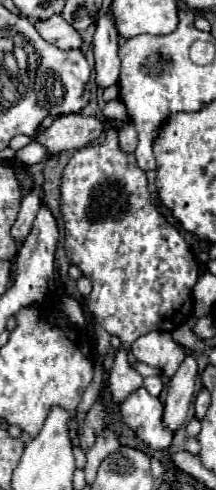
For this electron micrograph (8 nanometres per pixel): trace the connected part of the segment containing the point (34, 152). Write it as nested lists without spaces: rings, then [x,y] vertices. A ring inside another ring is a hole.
[[[32,140],[28,146],[24,146],[24,148],[16,150],[16,160],[24,162],[24,164],[28,164],[28,166],[38,164],[38,162],[42,162],[44,158],[48,158],[48,154],[46,154],[44,146],[40,146],[40,144],[38,144],[38,142],[34,142],[34,140]]]

